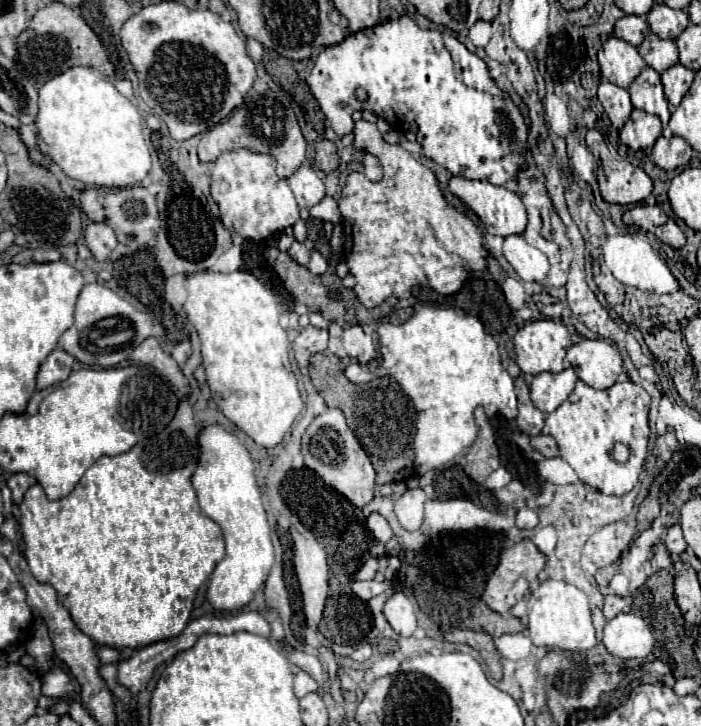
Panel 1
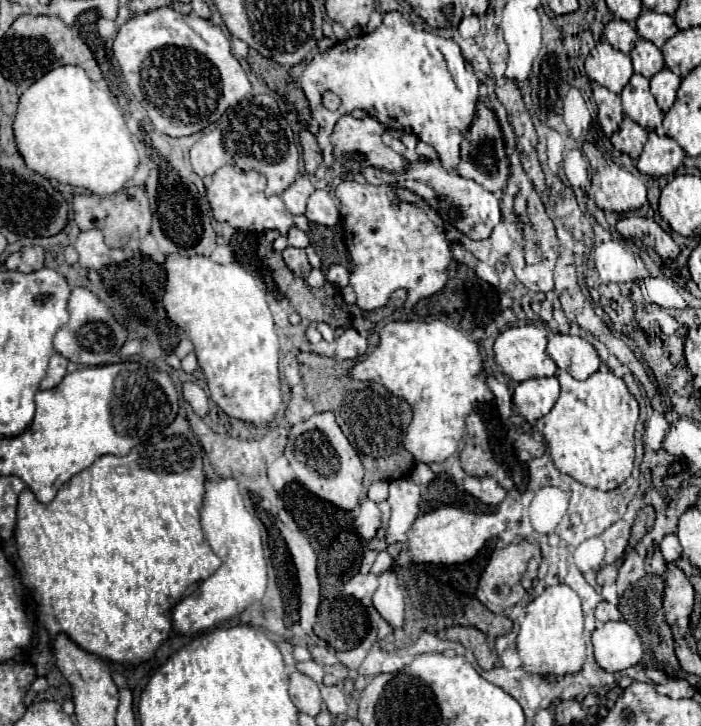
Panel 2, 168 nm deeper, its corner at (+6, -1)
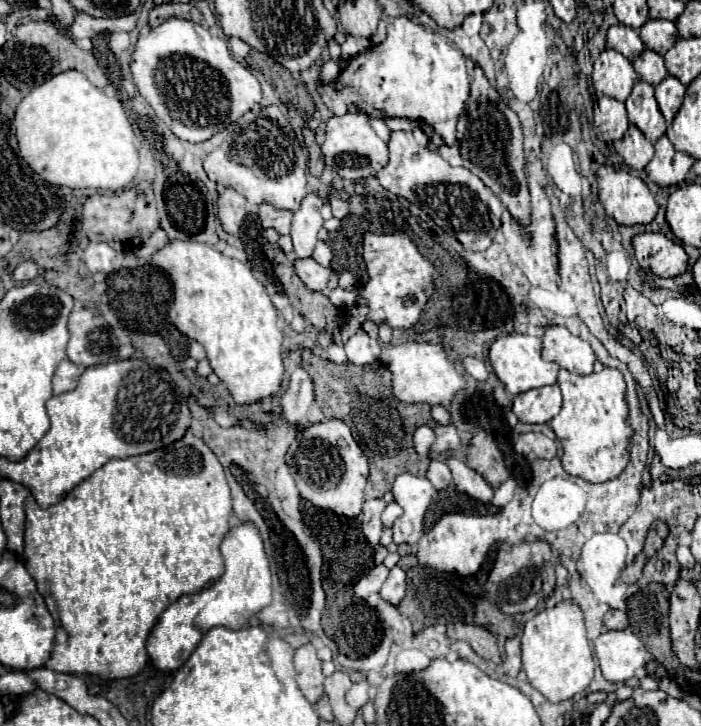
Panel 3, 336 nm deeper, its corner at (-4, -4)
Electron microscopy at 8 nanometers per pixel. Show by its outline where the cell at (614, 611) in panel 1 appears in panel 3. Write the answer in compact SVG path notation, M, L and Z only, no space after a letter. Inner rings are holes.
M608 610L604 614L604 624L608 630L626 630L628 628L628 616L620 610Z

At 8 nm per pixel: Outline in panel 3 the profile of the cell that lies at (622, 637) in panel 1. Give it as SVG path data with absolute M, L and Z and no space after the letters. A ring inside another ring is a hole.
M610 630L594 640L602 676L608 682L626 682L638 668L646 666L648 652L630 630Z

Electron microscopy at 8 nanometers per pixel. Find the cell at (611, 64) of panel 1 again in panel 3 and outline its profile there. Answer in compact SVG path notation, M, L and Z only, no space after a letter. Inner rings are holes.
M606 48L596 58L593 70L591 80L597 99L604 95L624 102L630 96L634 82L638 80L632 62L612 48Z

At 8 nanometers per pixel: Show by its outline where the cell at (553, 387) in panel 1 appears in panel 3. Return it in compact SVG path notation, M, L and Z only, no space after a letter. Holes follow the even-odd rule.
M556 384L528 390L518 398L520 400L513 403L512 411L520 418L520 422L526 424L549 423L562 406L562 394Z

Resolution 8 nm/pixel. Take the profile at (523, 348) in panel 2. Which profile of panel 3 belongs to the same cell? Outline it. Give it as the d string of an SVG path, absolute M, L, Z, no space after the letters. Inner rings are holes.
M508 334L508 336L492 342L490 352L488 352L490 364L492 364L498 380L504 384L504 388L510 394L516 396L516 394L528 392L532 388L542 388L542 386L556 382L558 366L554 362L544 362L540 356L540 350L542 350L542 340L536 336L528 336L528 334Z

